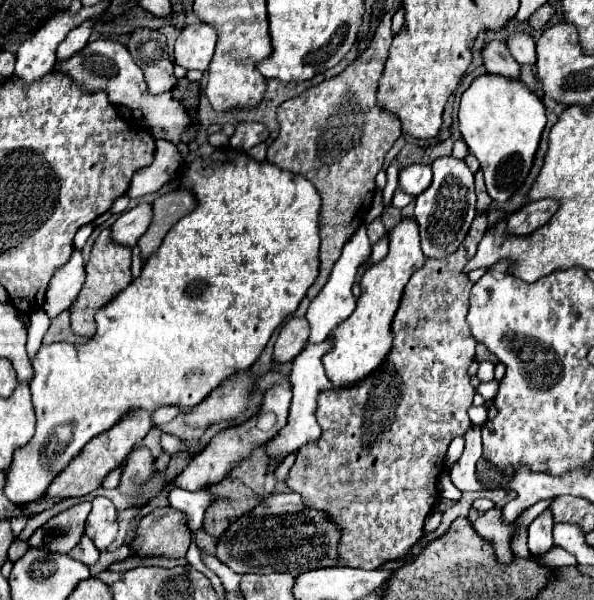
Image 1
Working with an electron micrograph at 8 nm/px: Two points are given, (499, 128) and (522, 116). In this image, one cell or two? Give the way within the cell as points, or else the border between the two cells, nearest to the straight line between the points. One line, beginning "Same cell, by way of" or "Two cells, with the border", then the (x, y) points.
Same cell, by way of (510, 124)

